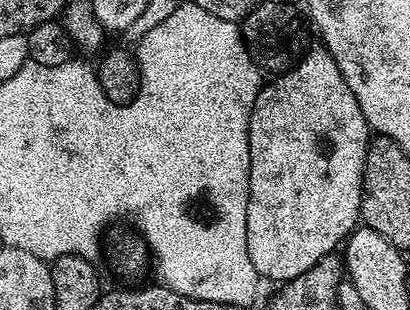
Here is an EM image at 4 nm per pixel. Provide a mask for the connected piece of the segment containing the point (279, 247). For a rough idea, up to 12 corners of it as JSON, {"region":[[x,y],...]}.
{"region":[[332,53],[261,85],[246,244],[283,284],[361,221],[368,122]]}

